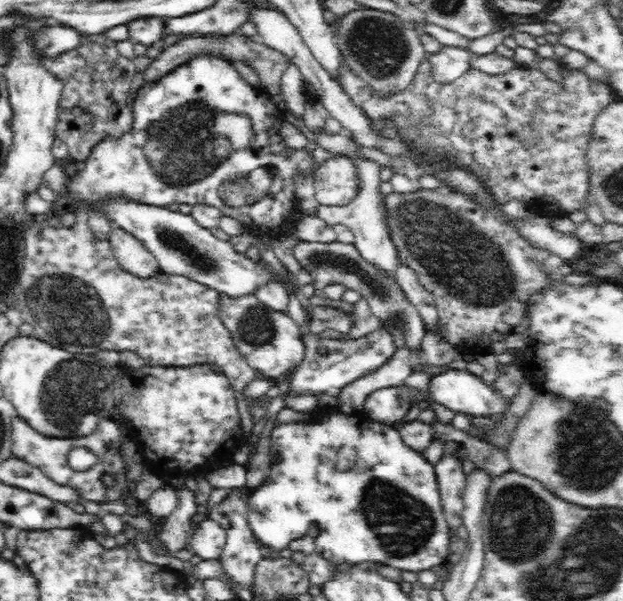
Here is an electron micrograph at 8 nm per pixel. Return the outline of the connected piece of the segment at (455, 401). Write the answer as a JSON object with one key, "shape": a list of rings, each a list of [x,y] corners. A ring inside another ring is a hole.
{"shape":[[[449,369],[433,376],[430,391],[434,400],[449,410],[477,418],[501,414],[510,407],[509,399],[503,398],[500,390],[465,369]]]}

